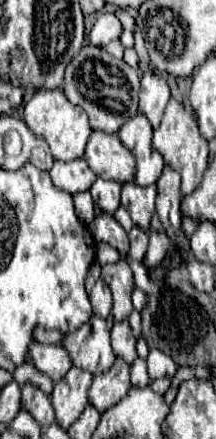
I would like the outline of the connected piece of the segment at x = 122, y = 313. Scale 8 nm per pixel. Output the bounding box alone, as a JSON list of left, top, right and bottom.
[102,261,134,321]

